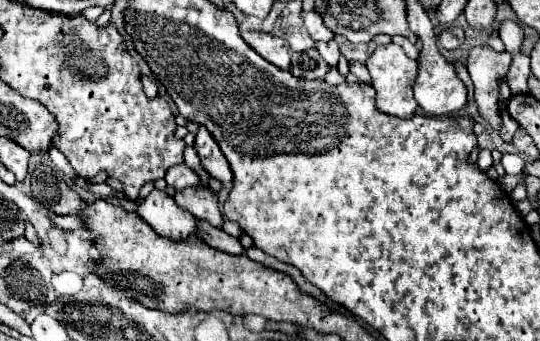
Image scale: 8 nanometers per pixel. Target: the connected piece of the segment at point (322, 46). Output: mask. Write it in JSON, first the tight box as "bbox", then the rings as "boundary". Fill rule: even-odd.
{"bbox":[315,40,341,68],"boundary":[[[331,40],[331,42],[317,42],[317,44],[315,44],[315,48],[319,50],[321,58],[327,62],[327,66],[329,66],[329,68],[337,68],[337,62],[339,62],[341,52],[339,52],[339,48],[337,48],[337,42],[335,42],[335,40]]]}

